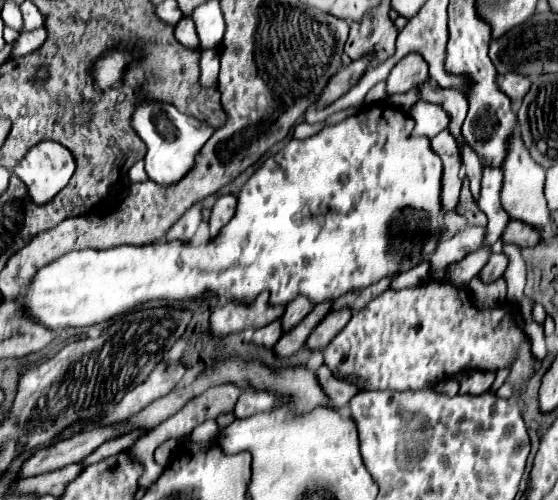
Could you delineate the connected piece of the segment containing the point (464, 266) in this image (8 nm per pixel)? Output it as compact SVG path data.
M484 247L482 251L470 253L468 257L464 257L461 261L454 263L452 265L452 283L460 285L460 287L468 285L468 281L482 271L482 267L486 265L490 253L492 253L492 249Z

